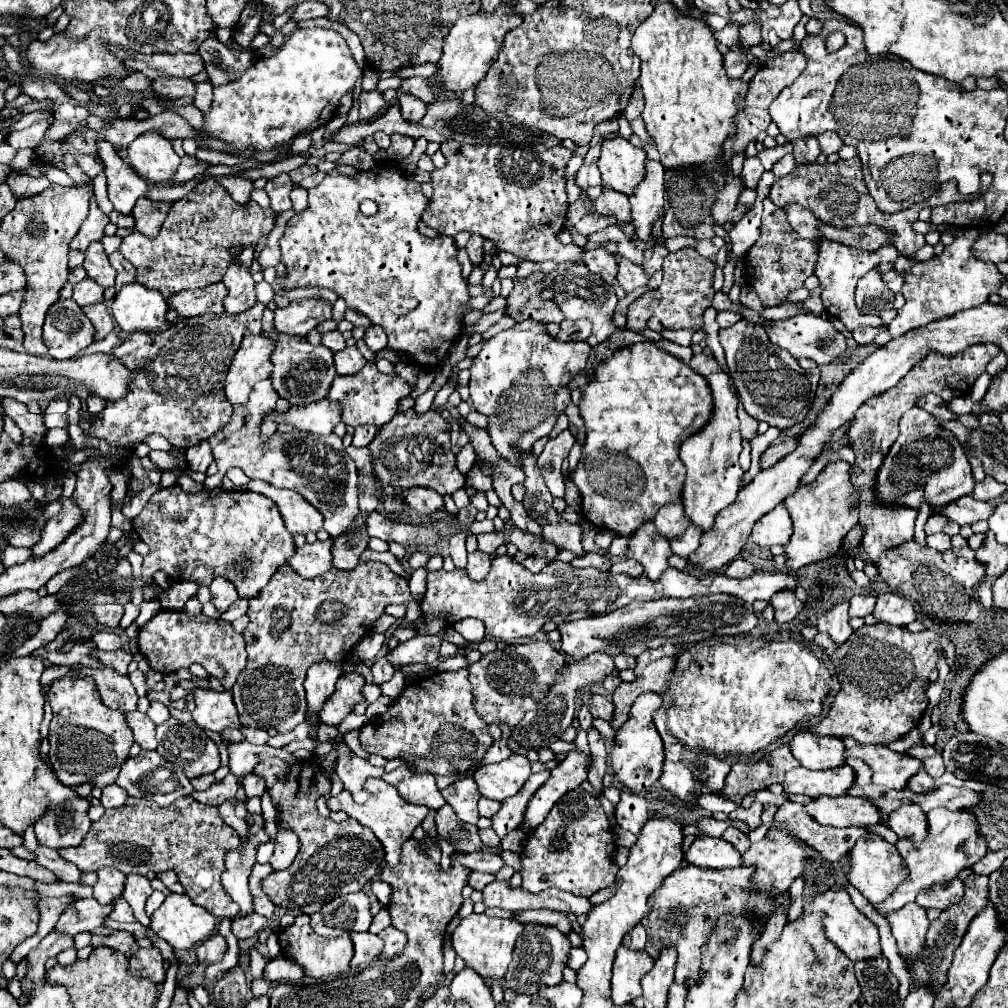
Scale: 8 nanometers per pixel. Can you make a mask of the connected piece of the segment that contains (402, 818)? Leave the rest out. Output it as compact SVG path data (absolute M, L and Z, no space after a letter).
M368 780L368 790L372 790L372 798L366 804L356 804L352 800L352 794L348 794L348 790L342 790L338 796L328 800L328 808L330 810L344 810L350 818L358 820L360 824L368 826L376 838L380 838L380 842L384 844L386 850L386 862L390 864L390 868L396 868L400 864L400 854L402 854L402 844L406 840L412 838L416 826L422 824L422 820L428 816L430 808L426 806L412 806L408 802L404 802L398 794L398 790L394 790L388 782L384 780Z

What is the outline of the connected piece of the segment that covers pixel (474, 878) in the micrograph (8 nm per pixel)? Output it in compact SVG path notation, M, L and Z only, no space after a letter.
M472 872L468 878L468 886L472 886L474 890L484 890L486 884L490 884L494 880L492 874L482 874L482 872Z

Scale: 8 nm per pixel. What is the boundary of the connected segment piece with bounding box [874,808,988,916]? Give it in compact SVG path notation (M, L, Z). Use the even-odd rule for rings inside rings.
M934 808L928 812L928 824L932 826L932 834L928 834L928 838L924 842L920 842L920 846L898 840L896 848L898 848L900 856L904 858L904 862L910 870L910 876L900 886L900 890L896 890L892 894L892 898L888 898L884 902L884 906L874 906L880 914L886 916L888 912L902 908L904 904L914 902L914 898L920 892L932 890L934 884L948 886L960 874L960 870L974 866L976 862L980 862L986 856L986 852L988 852L986 838L978 832L978 818L974 812L958 814L958 812L950 812L944 808Z

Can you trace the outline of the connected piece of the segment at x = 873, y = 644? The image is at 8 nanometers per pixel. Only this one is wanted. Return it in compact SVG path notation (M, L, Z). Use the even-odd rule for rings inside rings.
M874 624L874 626L862 626L848 638L846 644L838 646L826 633L818 633L813 643L821 647L834 662L842 690L832 702L832 708L828 716L810 728L818 736L836 736L836 738L854 738L858 744L880 744L888 746L890 742L900 740L904 734L908 734L912 728L920 724L920 718L928 706L928 696L924 692L924 684L928 682L928 676L932 670L936 670L938 658L944 654L946 662L952 672L956 672L956 646L940 636L934 630L922 630L918 634L910 632L908 628L898 628L898 626L888 626L888 624Z

